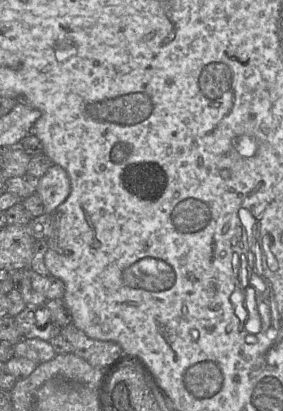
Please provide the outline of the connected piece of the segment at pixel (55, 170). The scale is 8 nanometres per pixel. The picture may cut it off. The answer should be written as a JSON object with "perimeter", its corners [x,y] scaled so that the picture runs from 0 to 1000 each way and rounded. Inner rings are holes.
{"perimeter":[[[184,399],[155,428],[138,436],[127,470],[148,484],[159,518],[187,521],[244,477],[247,433],[208,401]]]}

